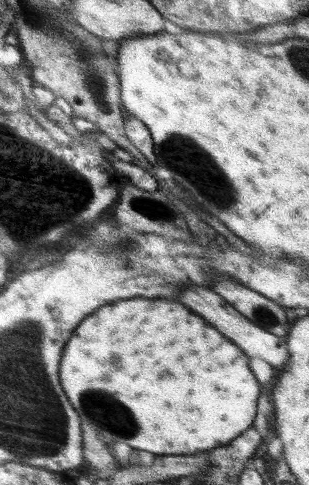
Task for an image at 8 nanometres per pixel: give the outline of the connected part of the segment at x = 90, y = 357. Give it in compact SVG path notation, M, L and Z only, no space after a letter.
M131 298L131 300L119 300L115 304L103 306L95 310L91 316L79 323L79 328L75 328L75 334L69 338L63 358L59 363L59 378L61 378L61 388L65 396L69 399L71 406L79 412L79 416L85 422L89 422L95 428L98 436L103 436L103 441L123 442L131 448L137 450L147 450L153 454L195 454L201 450L211 450L217 448L219 444L227 444L233 438L237 438L241 432L245 432L255 418L255 406L257 406L257 396L259 396L259 382L251 374L247 366L247 356L227 338L223 338L215 328L211 328L203 318L191 314L183 304L171 302L171 300L145 300L145 298Z

